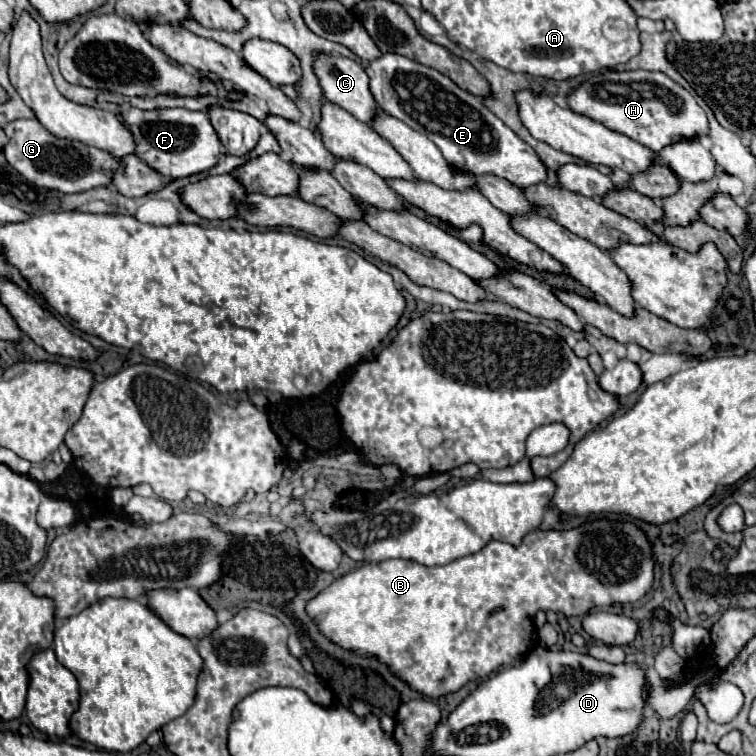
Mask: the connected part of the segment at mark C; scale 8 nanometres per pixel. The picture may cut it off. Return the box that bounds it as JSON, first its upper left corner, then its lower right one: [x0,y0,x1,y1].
[315,53,377,123]

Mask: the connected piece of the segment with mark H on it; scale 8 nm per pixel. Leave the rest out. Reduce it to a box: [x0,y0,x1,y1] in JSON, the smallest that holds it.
[569,71,709,153]

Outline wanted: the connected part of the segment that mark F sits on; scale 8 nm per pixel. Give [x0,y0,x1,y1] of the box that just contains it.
[121,109,221,179]

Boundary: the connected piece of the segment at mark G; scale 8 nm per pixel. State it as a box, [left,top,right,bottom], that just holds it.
[3,119,119,193]

